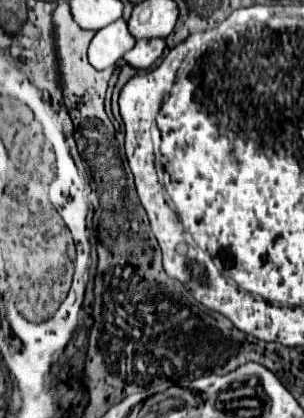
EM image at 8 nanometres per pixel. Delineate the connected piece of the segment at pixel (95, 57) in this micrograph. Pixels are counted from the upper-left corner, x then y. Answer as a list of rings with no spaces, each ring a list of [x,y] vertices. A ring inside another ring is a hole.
[[[120,18],[96,32],[88,48],[88,60],[96,70],[104,70],[114,66],[134,46],[134,42],[136,40],[128,30],[126,20]]]

